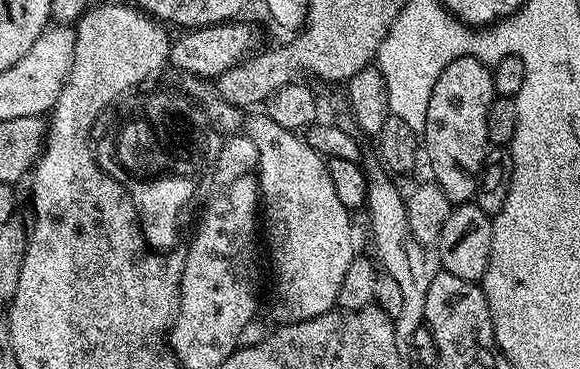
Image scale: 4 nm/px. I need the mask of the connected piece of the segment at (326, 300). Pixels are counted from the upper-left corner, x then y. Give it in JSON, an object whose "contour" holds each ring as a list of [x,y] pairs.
{"contour":[[[258,114],[245,117],[244,132],[254,143],[258,199],[265,216],[264,240],[270,243],[270,264],[278,279],[274,316],[278,322],[316,318],[335,311],[340,281],[354,261],[352,212],[336,195],[326,160],[319,152],[312,150],[299,133],[276,126],[270,116],[254,115]]]}

